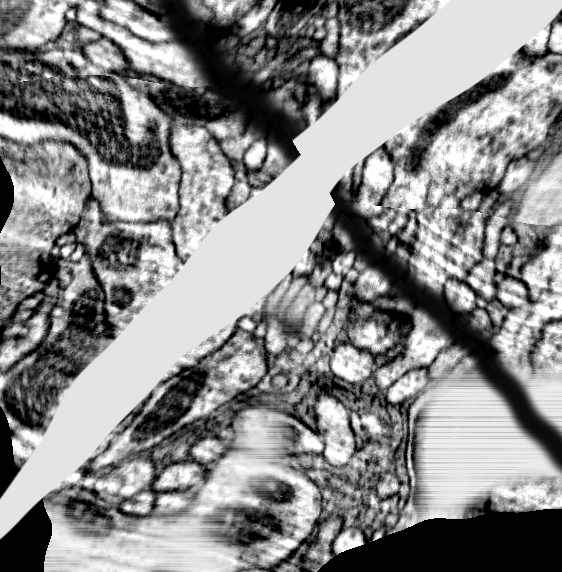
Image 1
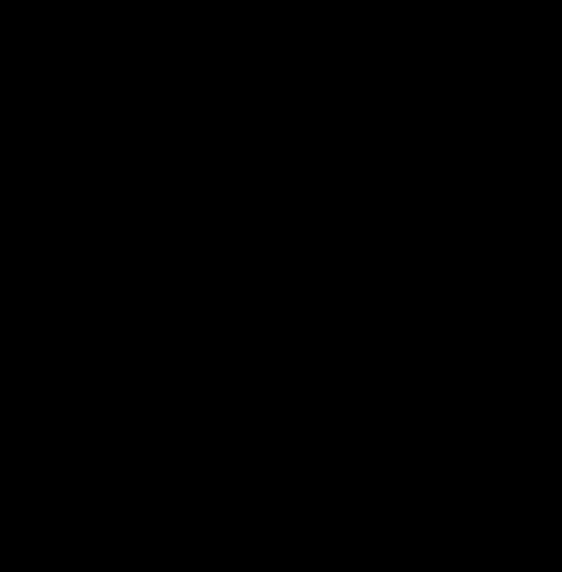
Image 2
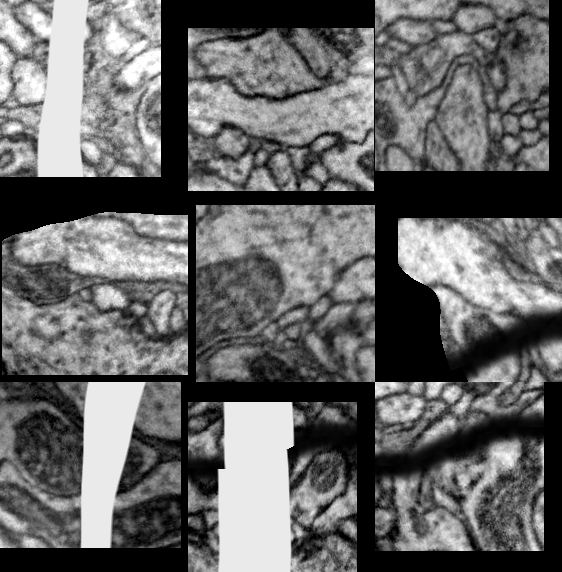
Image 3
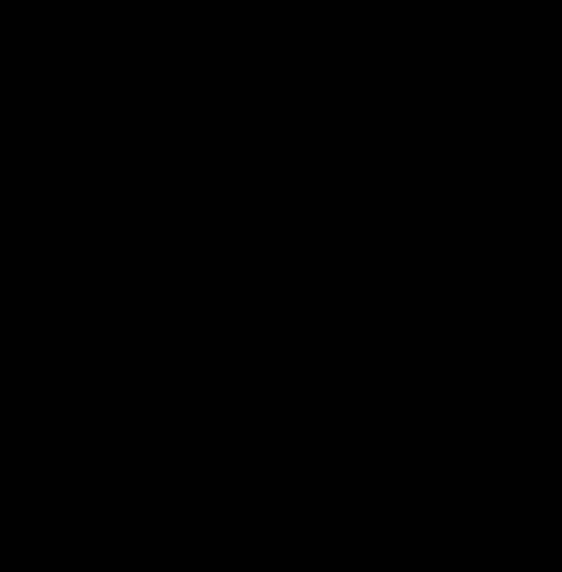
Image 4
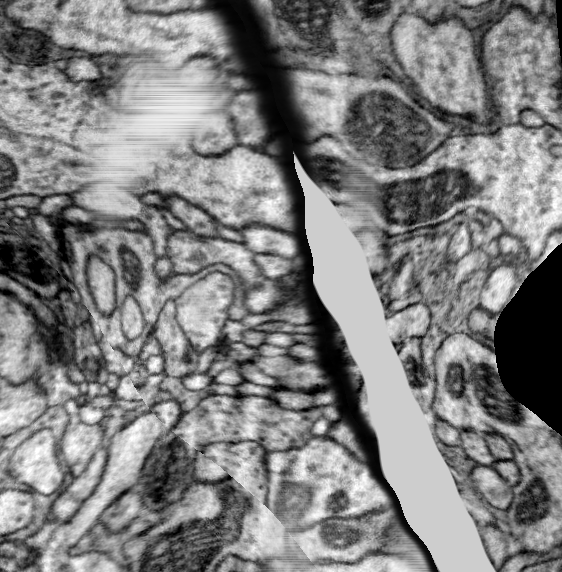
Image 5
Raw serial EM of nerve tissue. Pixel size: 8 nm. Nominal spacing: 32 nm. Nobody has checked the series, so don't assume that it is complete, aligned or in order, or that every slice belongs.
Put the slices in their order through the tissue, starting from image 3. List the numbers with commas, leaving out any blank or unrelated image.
3, 5, 1

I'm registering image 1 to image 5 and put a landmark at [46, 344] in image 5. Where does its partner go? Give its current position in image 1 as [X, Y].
[226, 22]

